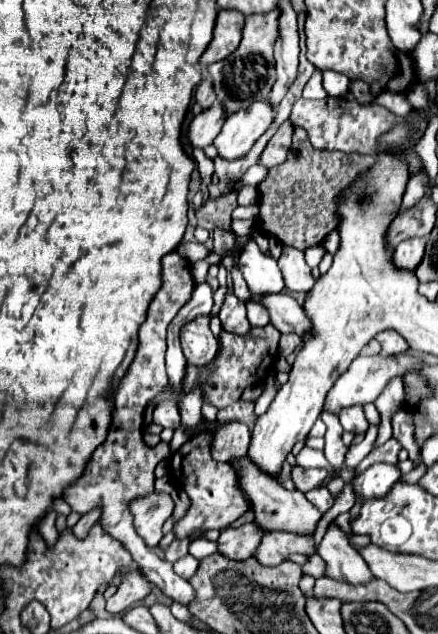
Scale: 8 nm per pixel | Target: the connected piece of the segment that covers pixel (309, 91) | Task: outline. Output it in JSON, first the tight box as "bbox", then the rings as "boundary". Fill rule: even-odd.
{"bbox":[303,71,327,99],"boundary":[[[315,71],[313,77],[307,81],[307,85],[303,89],[303,97],[305,99],[325,99],[327,97],[327,93],[321,85],[321,71]]]}

